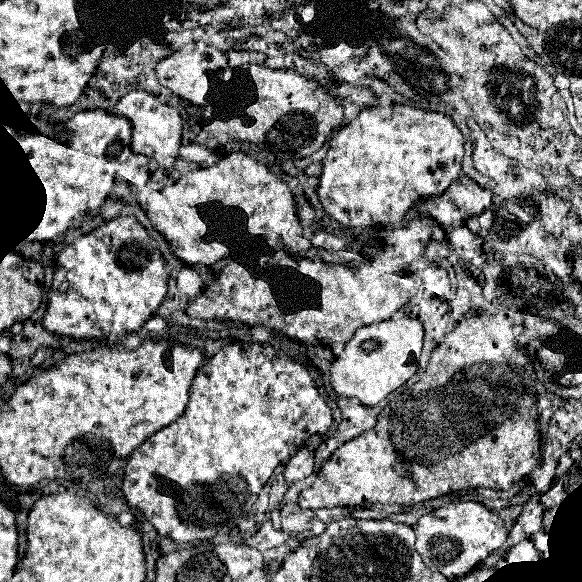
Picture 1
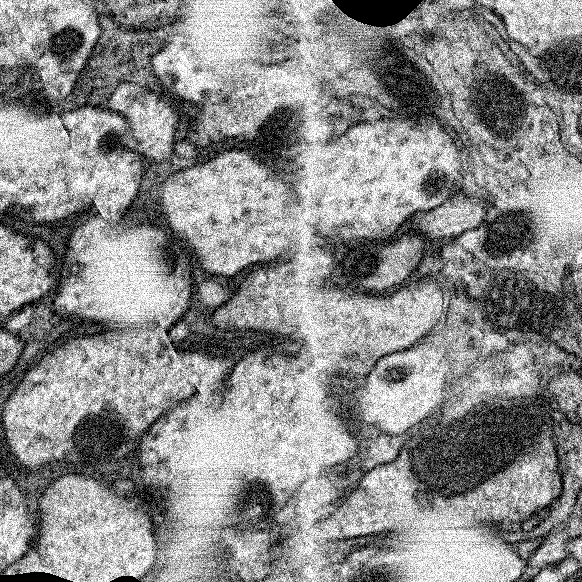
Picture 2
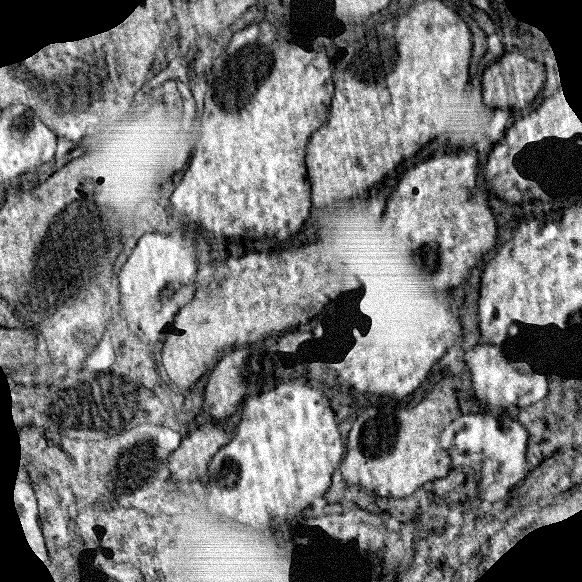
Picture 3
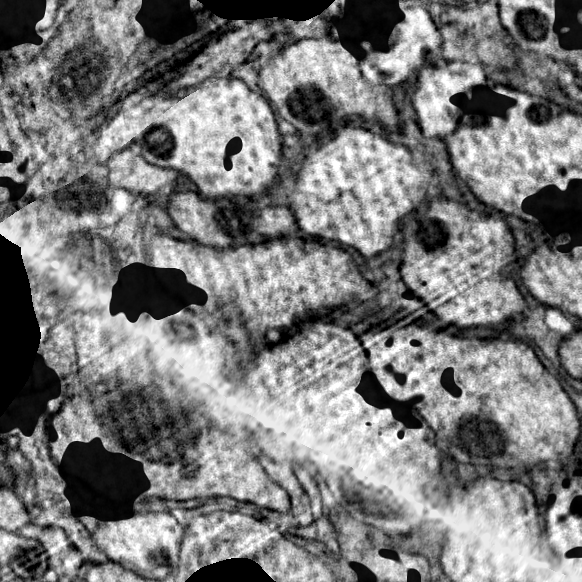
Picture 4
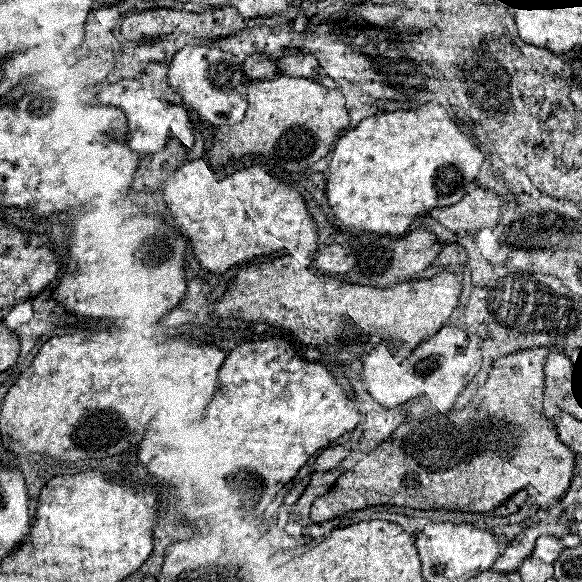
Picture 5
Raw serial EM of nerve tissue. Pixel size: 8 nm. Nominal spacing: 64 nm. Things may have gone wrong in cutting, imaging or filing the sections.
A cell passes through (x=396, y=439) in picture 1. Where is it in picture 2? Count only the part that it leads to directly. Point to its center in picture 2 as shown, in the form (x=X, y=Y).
(x=491, y=457)

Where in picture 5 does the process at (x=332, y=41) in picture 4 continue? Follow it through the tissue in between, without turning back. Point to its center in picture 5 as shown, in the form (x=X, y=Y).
(x=293, y=120)

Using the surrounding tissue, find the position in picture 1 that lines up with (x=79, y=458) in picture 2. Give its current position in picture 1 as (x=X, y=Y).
(x=70, y=475)

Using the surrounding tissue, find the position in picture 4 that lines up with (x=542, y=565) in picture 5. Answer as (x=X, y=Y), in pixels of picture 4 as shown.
(x=58, y=556)

